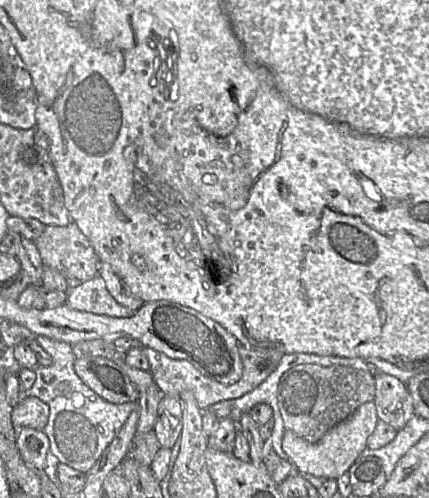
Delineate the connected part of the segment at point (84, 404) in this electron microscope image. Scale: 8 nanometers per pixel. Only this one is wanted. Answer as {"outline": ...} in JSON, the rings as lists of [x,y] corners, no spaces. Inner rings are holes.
{"outline":[[[37,336],[37,342],[52,357],[50,366],[33,369],[36,380],[28,395],[45,402],[50,408],[48,422],[43,429],[50,443],[52,461],[87,474],[122,428],[130,413],[137,408],[136,402],[113,404],[90,389],[76,374],[76,359],[70,344]]]}

